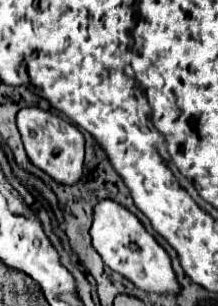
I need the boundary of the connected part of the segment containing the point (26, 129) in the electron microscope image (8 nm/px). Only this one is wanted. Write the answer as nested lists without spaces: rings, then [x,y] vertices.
[[[31,106],[31,108],[19,110],[17,128],[23,136],[23,146],[25,146],[27,158],[31,160],[33,166],[47,172],[59,184],[75,184],[81,180],[85,138],[73,124],[69,124],[69,122],[61,120],[59,116],[45,112],[37,106]]]

